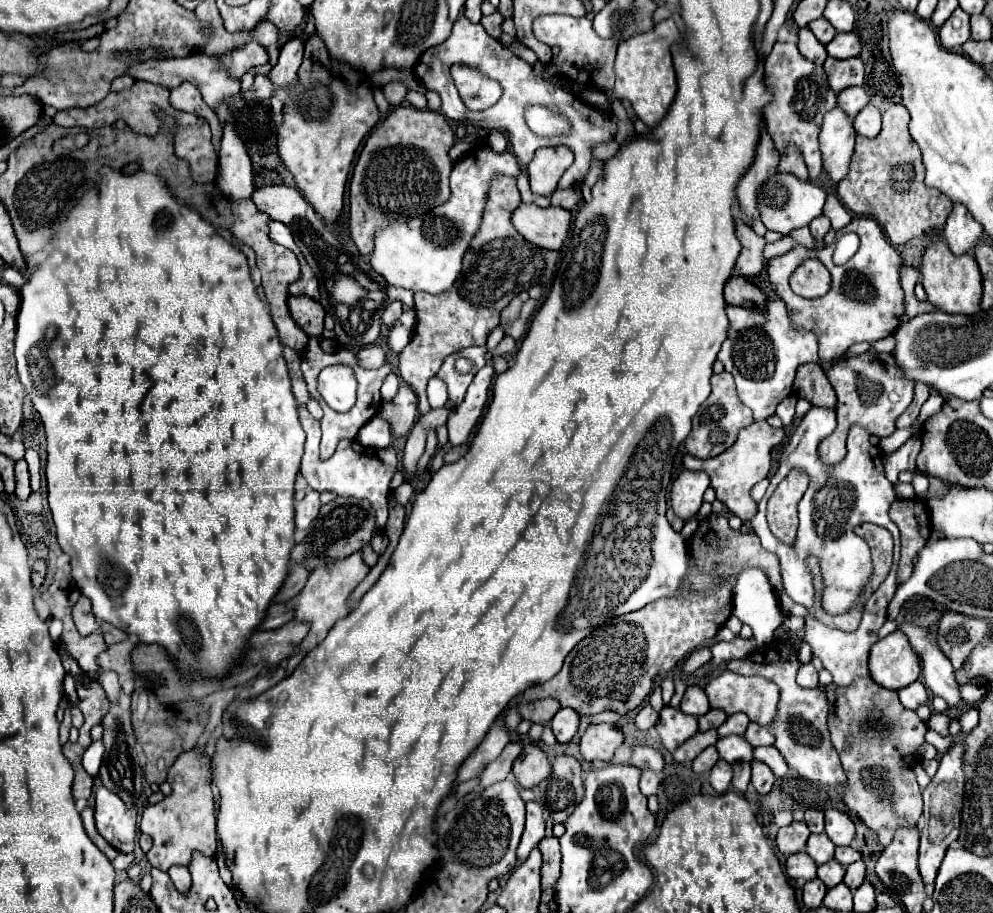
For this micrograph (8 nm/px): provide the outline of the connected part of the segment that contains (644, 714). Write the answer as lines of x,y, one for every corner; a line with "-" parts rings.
644,703
644,707
642,707
640,713
636,715
636,725
638,725
638,729
646,731
646,729
654,727
656,721
658,721
658,713
650,707
650,703

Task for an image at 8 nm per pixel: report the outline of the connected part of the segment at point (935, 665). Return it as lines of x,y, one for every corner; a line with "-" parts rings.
904,625
902,631
908,635
912,647
918,651
918,657
922,659
922,675
924,675
924,685
938,697
942,697
948,707
956,707
962,697
958,683
954,679
954,669
952,663
948,663
948,657
932,645
928,639
928,631
922,627
914,625

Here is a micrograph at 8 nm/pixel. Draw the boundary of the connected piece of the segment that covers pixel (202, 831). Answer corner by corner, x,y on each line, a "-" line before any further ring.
206,749
200,751
186,751
182,753
174,765
168,769
168,783
172,785
172,793
164,797
156,805
148,805
142,813
140,831
150,835
154,839
152,849
146,853
152,867
158,867
162,871
168,871
172,865
188,865
188,859
192,859
192,851
204,851
204,855
216,853
216,829
214,829
214,800
212,785
210,785
210,755

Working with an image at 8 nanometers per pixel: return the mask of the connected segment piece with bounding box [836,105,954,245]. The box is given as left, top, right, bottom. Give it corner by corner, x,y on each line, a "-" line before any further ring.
892,105
882,115
882,131
878,133
878,137
874,139
860,135
856,137
856,149
852,155
850,173
836,185
836,195
854,215
876,219
894,245
902,245
914,237
924,235
930,229
942,229
954,205
946,195
940,195
940,191
924,187
924,165
920,159
920,149
916,147
914,139
908,135
908,109
904,105

